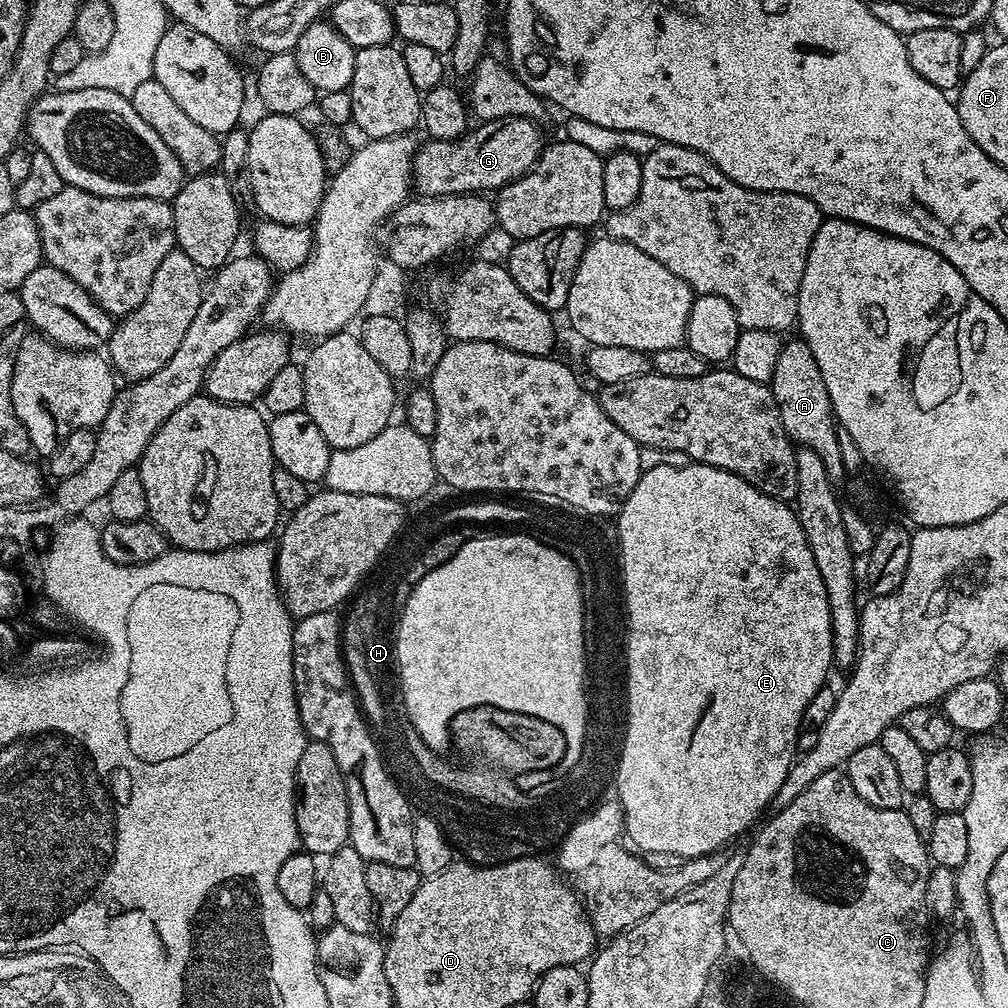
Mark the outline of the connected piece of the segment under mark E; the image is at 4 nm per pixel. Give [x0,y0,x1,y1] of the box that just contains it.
[614,462,834,858]

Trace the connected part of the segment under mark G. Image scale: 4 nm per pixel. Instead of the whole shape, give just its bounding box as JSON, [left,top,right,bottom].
[412,116,546,196]

